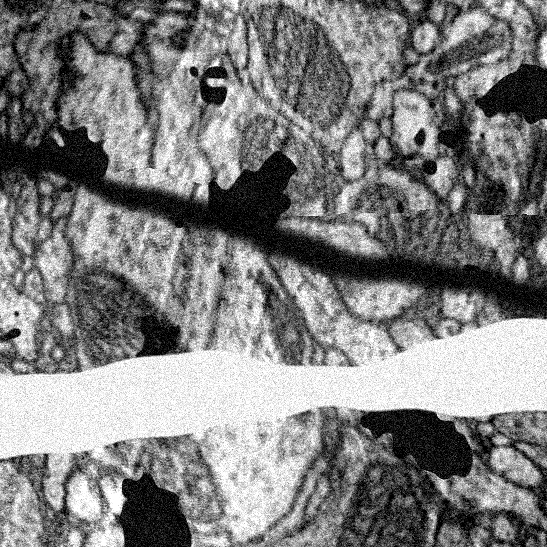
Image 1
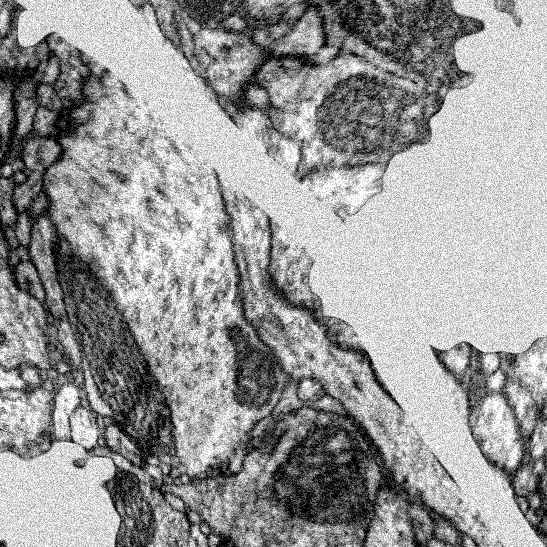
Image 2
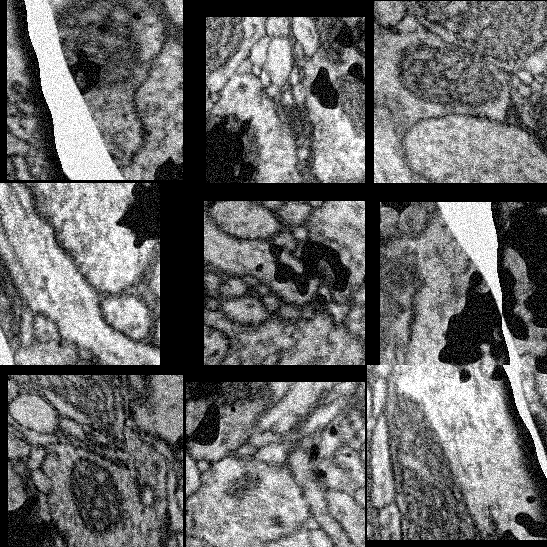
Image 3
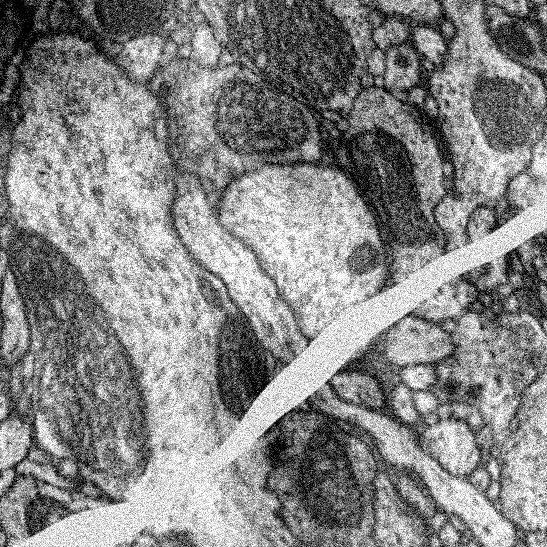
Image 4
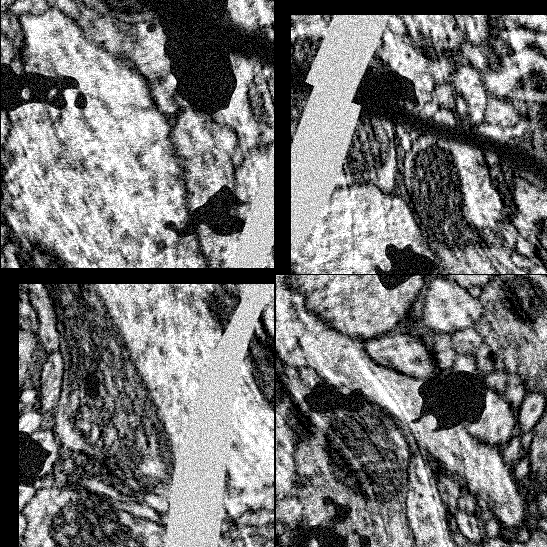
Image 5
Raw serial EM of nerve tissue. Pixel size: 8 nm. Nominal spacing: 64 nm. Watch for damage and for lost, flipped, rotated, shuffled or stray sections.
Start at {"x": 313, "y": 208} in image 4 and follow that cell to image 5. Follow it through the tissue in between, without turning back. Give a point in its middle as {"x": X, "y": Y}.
{"x": 364, "y": 253}

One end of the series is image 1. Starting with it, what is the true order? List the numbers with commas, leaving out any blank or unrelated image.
1, 2, 5, 3, 4

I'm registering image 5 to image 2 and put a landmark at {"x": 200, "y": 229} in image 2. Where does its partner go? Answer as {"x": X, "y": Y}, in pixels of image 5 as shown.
{"x": 147, "y": 191}

